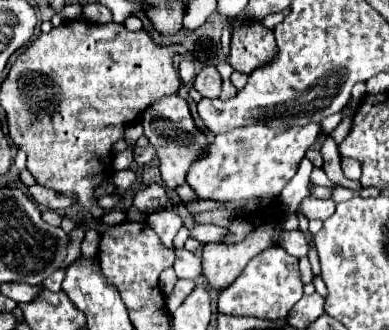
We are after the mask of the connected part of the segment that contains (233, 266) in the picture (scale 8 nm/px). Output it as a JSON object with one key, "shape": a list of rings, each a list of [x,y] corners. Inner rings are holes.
{"shape":[[[219,242],[205,244],[201,254],[203,260],[201,274],[205,278],[205,284],[217,292],[231,286],[247,266],[247,262],[255,256],[243,252],[245,252],[245,244],[229,244],[229,246]]]}

